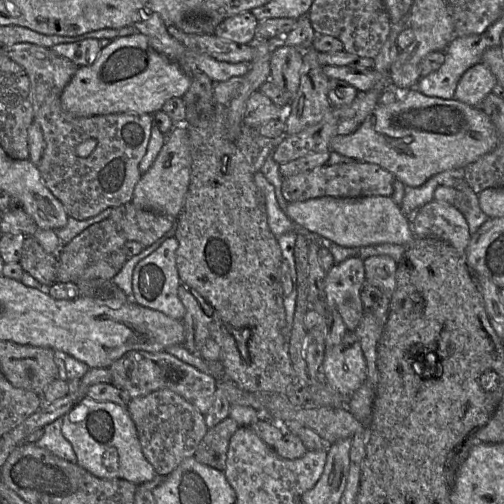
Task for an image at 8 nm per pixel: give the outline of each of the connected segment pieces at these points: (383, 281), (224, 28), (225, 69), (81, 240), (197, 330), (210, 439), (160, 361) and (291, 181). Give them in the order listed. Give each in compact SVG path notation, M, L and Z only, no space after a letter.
M374 255L363 260L366 281L391 298L396 288L397 262L389 255Z
M244 12L222 21L215 35L225 41L237 44L253 44L257 40L257 27L259 21L250 12Z
M191 51L196 68L206 74L214 84L227 81L232 77L244 77L250 70L250 63L230 63L218 61L207 54Z
M109 218L89 226L70 242L63 244L58 253L56 283L77 283L86 279L110 280L128 260L125 252L126 239Z
M181 285L178 296L183 303L186 313L183 318L185 327L185 341L183 346L192 354L200 354L207 339L210 338L210 317L196 297L188 290L188 286Z
M228 416L213 428L208 429L194 454L194 458L201 464L223 472L226 468L230 440L238 428L237 422Z
M132 350L113 362L108 369L112 374L112 385L126 391L131 399L169 389L190 402L203 415L209 412L214 403L218 381L166 351L152 353Z
M348 162L325 165L311 171L283 177L282 195L288 203L321 197L355 198L367 196L392 197L396 177L378 165L366 162Z

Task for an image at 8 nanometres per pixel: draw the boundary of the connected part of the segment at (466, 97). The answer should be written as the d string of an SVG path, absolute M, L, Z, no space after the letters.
M479 62L461 77L455 91L455 99L473 107L480 107L483 99L492 93L497 80L490 69Z

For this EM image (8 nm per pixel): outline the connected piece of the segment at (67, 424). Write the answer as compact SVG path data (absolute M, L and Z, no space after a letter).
M85 397L62 417L61 431L77 456L76 464L101 479L125 479L141 485L158 474L145 458L137 429L127 407L112 402L97 402Z

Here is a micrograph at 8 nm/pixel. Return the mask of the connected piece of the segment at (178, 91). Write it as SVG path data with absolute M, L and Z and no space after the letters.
M134 34L112 40L102 47L92 65L79 67L62 92L61 104L67 112L79 117L116 113L153 115L162 110L167 100L174 97L182 98L190 84L191 78L182 69L171 48L154 37Z

